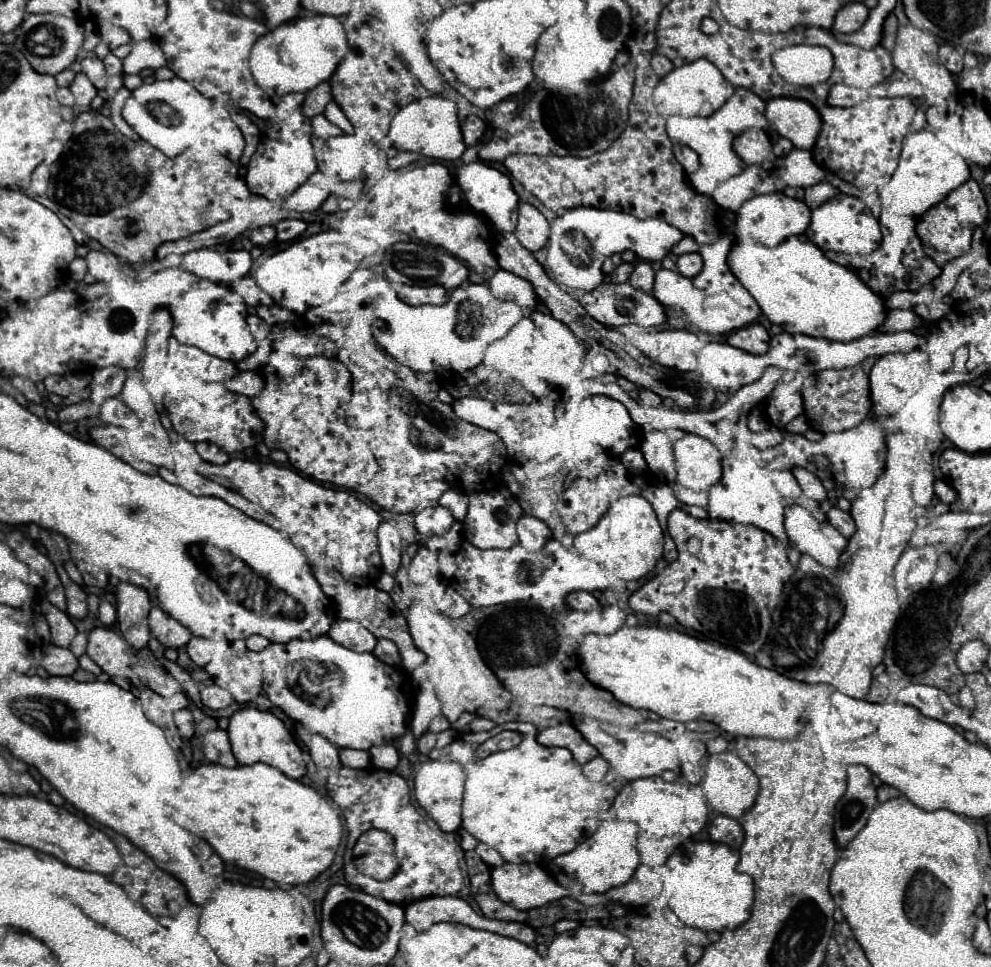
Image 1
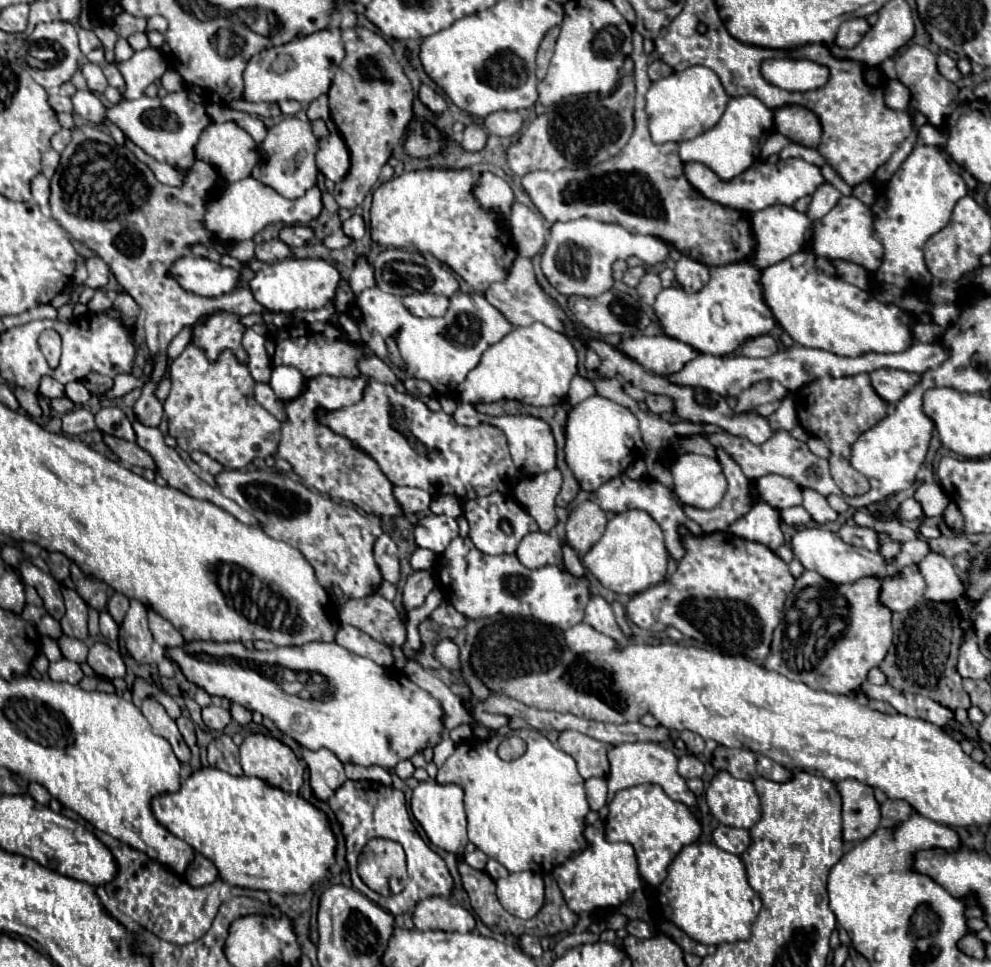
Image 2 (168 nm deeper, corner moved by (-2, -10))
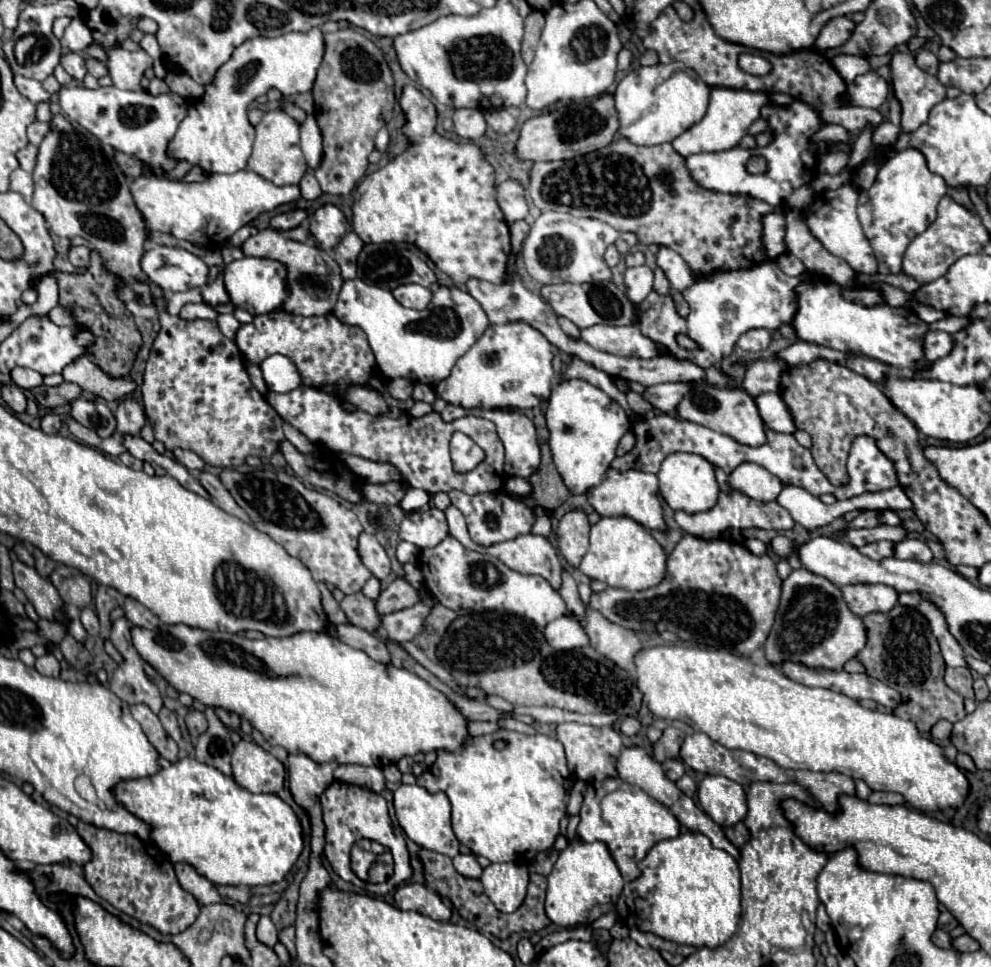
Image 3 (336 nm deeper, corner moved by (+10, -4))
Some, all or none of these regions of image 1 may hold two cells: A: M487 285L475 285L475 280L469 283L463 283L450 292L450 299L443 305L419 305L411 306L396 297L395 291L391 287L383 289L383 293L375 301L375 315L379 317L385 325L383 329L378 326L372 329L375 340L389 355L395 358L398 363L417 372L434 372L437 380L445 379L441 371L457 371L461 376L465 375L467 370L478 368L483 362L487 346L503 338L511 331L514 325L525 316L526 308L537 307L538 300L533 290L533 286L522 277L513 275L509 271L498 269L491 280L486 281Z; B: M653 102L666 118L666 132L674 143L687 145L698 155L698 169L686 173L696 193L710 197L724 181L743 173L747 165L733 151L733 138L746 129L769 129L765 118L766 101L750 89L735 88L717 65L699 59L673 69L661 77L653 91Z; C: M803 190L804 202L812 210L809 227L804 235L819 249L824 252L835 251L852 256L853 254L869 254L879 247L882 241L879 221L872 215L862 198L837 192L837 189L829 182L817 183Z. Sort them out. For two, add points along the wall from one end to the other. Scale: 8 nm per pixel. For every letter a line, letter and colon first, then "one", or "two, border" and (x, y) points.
A: two, border (487, 284), (488, 288), (498, 298), (512, 300), (524, 309)
B: two, border (736, 88), (720, 107), (710, 114), (693, 116), (670, 114), (667, 117)
C: two, border (838, 192), (825, 200), (812, 210)

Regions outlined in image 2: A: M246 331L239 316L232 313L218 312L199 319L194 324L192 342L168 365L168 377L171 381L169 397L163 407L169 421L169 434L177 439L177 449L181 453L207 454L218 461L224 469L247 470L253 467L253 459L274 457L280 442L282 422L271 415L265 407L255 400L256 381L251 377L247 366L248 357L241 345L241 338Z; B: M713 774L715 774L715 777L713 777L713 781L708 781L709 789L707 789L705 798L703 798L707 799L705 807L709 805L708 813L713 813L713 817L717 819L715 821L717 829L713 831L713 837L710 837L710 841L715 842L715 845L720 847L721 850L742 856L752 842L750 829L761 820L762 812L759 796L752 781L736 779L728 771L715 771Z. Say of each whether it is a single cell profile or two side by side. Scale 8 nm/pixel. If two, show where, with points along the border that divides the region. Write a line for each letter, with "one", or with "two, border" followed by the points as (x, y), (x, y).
A: two, border (192, 342), (204, 352), (211, 362), (224, 349), (229, 349), (246, 364)
B: two, border (717, 824), (721, 823), (749, 830)

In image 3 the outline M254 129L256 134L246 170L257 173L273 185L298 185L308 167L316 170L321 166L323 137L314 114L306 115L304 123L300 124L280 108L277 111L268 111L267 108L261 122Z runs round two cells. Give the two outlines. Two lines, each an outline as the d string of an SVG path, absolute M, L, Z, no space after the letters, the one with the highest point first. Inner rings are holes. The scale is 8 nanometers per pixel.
M267 108L254 129L256 134L246 170L257 173L278 187L298 185L308 168L300 146L300 123L280 108L277 111L268 111Z
M314 114L306 115L304 123L300 124L300 146L304 155L305 162L309 168L316 170L319 166L321 166L321 160L323 159L324 152L323 137Z

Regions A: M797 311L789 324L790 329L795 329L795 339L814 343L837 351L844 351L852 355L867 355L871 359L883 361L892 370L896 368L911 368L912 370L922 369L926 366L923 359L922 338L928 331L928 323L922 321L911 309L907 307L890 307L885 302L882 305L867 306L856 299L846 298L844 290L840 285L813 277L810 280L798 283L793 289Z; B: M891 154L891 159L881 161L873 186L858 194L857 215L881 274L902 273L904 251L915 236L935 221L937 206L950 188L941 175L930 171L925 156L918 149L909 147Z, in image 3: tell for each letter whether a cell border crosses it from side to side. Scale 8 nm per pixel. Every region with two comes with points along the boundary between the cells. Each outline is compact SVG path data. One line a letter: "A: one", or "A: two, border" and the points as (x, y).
A: one
B: one

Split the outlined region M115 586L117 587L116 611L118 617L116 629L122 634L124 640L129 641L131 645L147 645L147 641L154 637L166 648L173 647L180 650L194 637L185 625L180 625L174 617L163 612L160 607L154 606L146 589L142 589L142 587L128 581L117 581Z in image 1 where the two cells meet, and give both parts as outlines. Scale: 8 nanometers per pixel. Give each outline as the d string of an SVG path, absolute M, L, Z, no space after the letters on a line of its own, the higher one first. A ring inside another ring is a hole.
M117 581L116 629L131 645L147 645L152 639L148 613L153 604L146 589L128 581Z
M154 605L148 613L148 625L152 637L160 641L166 648L173 647L180 650L194 637L185 625L180 625L174 617Z

